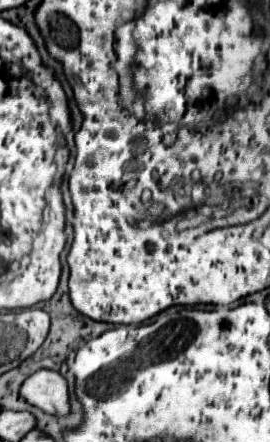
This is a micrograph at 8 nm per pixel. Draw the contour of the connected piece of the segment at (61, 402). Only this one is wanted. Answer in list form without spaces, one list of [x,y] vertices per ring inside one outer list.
[[[37,370],[23,382],[23,386],[19,388],[19,394],[31,406],[47,414],[63,416],[69,412],[67,382],[55,370]]]

